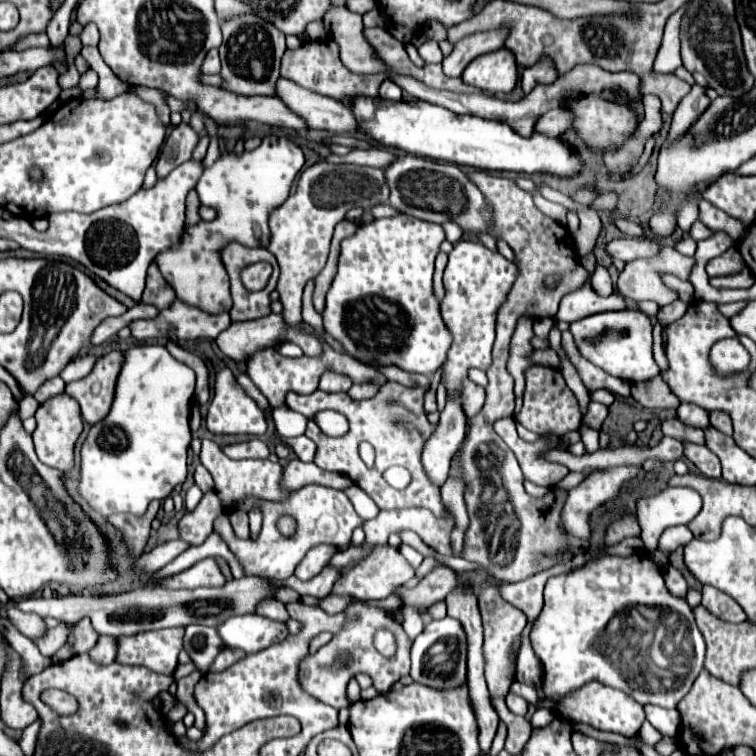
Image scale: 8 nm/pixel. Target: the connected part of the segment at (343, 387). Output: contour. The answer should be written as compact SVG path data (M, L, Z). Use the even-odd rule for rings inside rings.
M330 369L321 376L318 385L322 391L348 391L350 387L352 387L352 379L348 375L342 375Z

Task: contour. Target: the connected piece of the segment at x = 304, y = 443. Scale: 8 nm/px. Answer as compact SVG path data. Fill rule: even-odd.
M276 430L274 431L274 435L282 441L282 443L286 443L286 445L298 455L300 461L304 461L304 463L312 463L314 453L316 453L316 445L314 445L308 437L302 435L302 437L282 438L278 435Z

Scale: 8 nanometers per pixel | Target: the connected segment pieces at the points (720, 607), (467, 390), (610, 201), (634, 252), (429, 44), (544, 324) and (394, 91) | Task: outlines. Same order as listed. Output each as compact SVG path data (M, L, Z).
M712 585L702 587L702 605L708 611L712 611L716 617L730 623L742 623L748 619L744 609L730 595L722 593L720 589L714 589Z
M464 381L462 385L462 411L468 418L473 417L478 413L478 409L482 409L485 402L485 389L472 383L472 381Z
M614 190L600 193L599 196L590 205L594 210L613 211L618 202L618 194Z
M622 237L622 239L614 239L606 245L606 255L626 263L626 261L634 261L640 257L652 257L654 253L658 253L658 249L660 249L660 245L654 245L654 241L650 241L648 237L644 237L644 239Z
M428 39L426 43L422 43L418 47L418 53L426 63L440 63L442 61L442 51L434 39Z
M542 317L542 319L534 319L534 335L538 337L538 339L542 339L546 345L550 345L548 343L548 331L550 331L550 327L552 327L552 319L550 317Z
M386 79L382 85L380 85L380 91L378 91L378 95L382 97L382 99L392 99L392 101L400 101L400 97L402 97L402 91L398 89L398 85L394 83L394 81L390 81L390 79Z

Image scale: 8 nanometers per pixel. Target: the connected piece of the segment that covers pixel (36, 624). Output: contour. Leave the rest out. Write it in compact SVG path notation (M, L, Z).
M10 605L8 611L6 611L6 615L8 615L10 623L12 623L22 635L26 635L26 637L30 637L30 639L40 637L40 635L44 635L44 631L46 631L42 619L36 617L36 613L24 613L24 611L18 611L14 605Z

